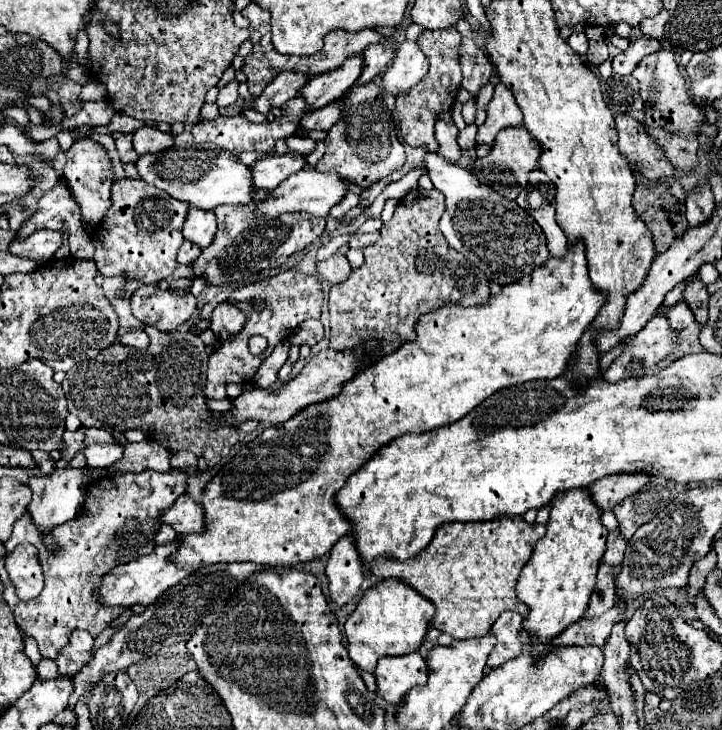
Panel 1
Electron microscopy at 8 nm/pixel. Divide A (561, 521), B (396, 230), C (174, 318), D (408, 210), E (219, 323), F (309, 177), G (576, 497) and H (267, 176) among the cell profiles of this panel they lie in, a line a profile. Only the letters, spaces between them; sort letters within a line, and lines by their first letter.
A G
B D
C
E
F
H

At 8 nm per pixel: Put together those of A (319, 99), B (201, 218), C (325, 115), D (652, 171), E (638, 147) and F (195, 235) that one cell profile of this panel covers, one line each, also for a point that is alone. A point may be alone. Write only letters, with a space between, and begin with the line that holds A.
A
B F
C
D E

